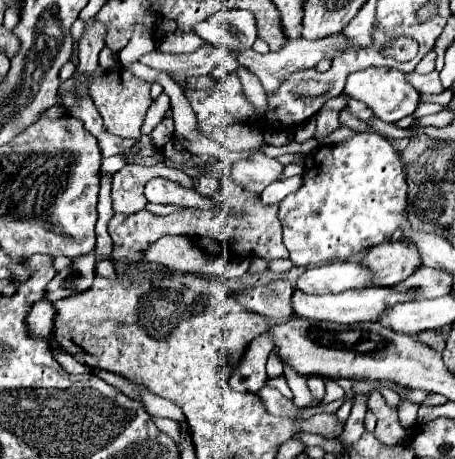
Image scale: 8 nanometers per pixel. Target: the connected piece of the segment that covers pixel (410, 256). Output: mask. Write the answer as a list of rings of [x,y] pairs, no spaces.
[[[406,240],[372,246],[360,262],[374,274],[370,286],[394,286],[406,280],[422,264],[416,246]]]

